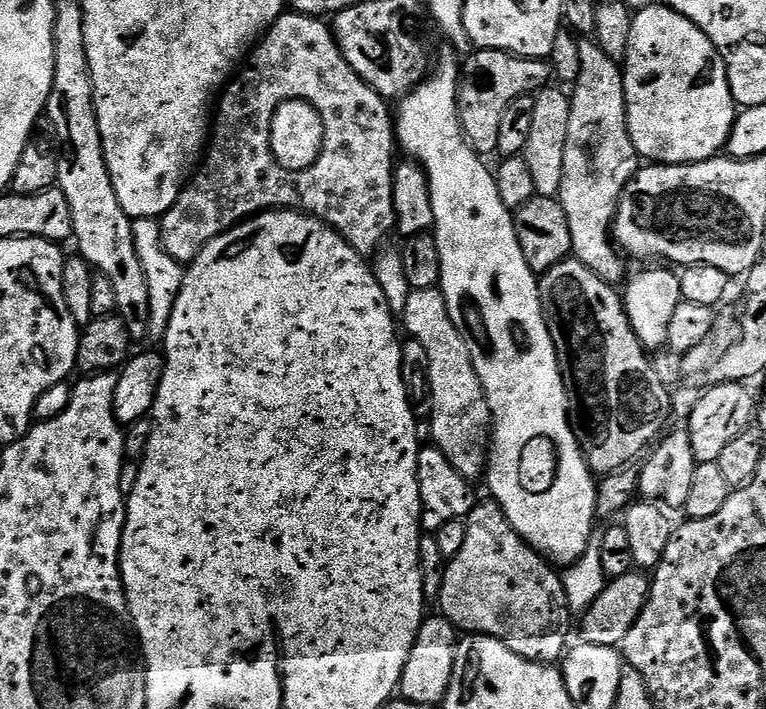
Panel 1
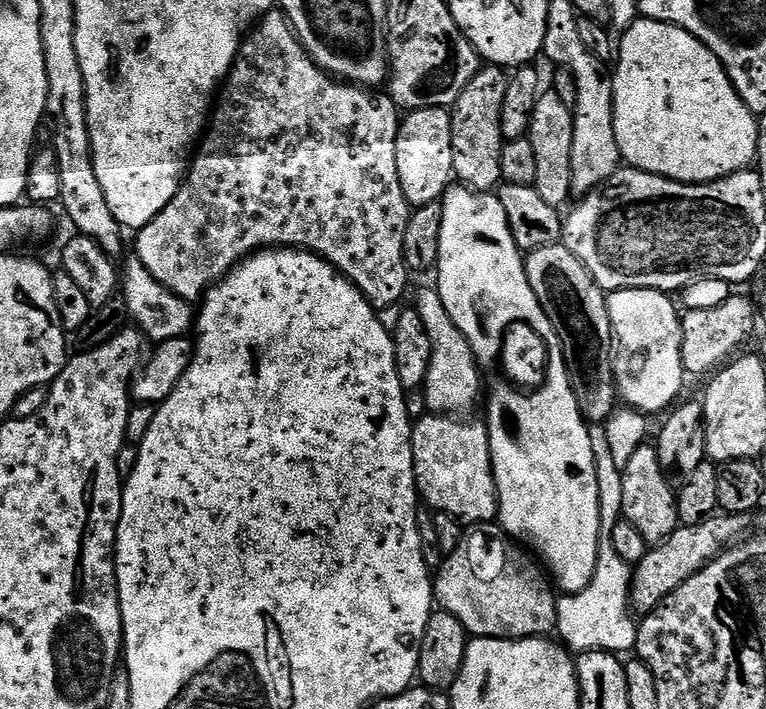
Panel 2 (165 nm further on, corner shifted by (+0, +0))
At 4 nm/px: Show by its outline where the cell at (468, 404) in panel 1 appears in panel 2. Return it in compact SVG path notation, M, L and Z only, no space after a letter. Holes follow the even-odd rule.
M428 286L416 296L414 311L422 318L422 326L426 326L426 334L430 334L430 370L424 379L422 389L428 412L432 414L443 414L445 416L456 416L457 414L468 414L476 404L476 399L481 399L480 372L481 365L476 363L476 356L472 352L470 342L454 326L454 318L450 318L446 305L442 302L440 293L435 287Z

